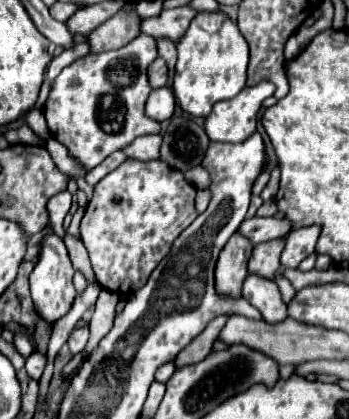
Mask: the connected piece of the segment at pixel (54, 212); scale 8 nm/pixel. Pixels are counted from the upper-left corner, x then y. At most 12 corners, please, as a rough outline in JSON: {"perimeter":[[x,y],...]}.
{"perimeter":[[65,190],[48,200],[54,234],[64,238],[64,216],[72,205]]}

